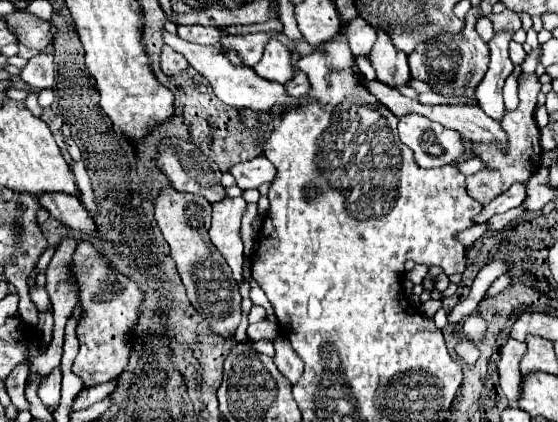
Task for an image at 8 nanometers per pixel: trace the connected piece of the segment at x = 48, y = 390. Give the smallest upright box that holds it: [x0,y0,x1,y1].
[37,366,61,406]

